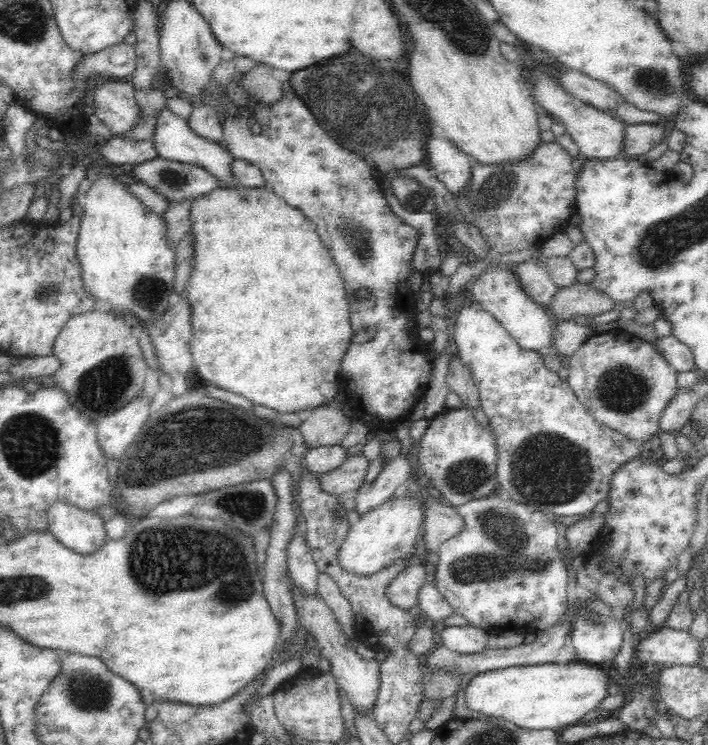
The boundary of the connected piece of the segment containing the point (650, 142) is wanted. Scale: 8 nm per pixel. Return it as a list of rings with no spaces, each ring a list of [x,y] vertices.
[[[628,123],[624,128],[623,155],[638,157],[652,150],[660,140],[665,140],[670,128],[667,123]]]

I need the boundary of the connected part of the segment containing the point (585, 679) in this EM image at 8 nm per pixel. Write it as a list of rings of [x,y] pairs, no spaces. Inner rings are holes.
[[[572,660],[562,664],[535,664],[526,666],[511,666],[504,669],[489,670],[474,675],[465,687],[465,703],[470,710],[482,712],[488,718],[504,719],[525,729],[555,729],[578,723],[582,716],[597,708],[598,704],[608,696],[608,674],[597,664]]]

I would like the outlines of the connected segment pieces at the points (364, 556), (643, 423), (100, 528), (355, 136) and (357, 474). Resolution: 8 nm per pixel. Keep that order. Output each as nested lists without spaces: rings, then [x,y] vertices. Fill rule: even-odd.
[[[401,493],[398,498],[394,496],[388,500],[382,506],[374,508],[372,512],[359,516],[359,520],[349,528],[349,532],[344,538],[344,542],[340,544],[338,552],[338,565],[349,573],[354,573],[358,576],[370,576],[371,574],[377,573],[388,566],[394,565],[394,562],[398,562],[402,559],[408,559],[412,553],[412,548],[416,543],[416,537],[418,536],[418,530],[421,530],[423,524],[423,506],[417,498],[407,498]]]
[[[616,328],[588,337],[586,342],[581,344],[581,347],[569,358],[567,381],[586,410],[598,422],[639,444],[652,438],[660,430],[658,426],[660,414],[679,388],[676,383],[676,369],[666,362],[652,344],[653,342],[646,342],[637,335],[623,331],[622,328]]]
[[[56,502],[48,510],[49,532],[75,554],[90,556],[100,550],[106,536],[105,525],[99,514],[83,512],[76,506]]]
[[[346,52],[332,62],[322,62],[320,68],[298,70],[294,74],[296,78],[290,78],[289,82],[290,90],[296,86],[292,92],[304,101],[333,140],[349,152],[358,154],[372,167],[375,175],[381,176],[388,170],[424,163],[425,134],[429,124],[422,120],[424,106],[412,92],[408,75],[405,56],[397,60],[396,70],[386,70],[380,68],[380,62]]]
[[[350,455],[338,468],[315,474],[313,477],[320,483],[322,491],[333,496],[341,496],[348,491],[361,488],[368,465],[368,460],[364,455]]]

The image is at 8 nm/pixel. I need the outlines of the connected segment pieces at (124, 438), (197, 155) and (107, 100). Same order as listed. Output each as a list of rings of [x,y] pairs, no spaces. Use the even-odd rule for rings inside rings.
[[[142,392],[134,401],[128,402],[127,405],[115,410],[114,413],[107,414],[97,420],[96,440],[98,445],[100,445],[100,449],[102,449],[102,455],[104,455],[106,462],[110,459],[119,462],[122,455],[136,440],[136,437],[140,434],[142,428],[144,428],[144,424],[149,419],[150,402],[151,398]]]
[[[166,107],[160,110],[160,114],[156,116],[154,132],[150,139],[161,158],[201,166],[219,180],[220,186],[238,186],[230,173],[230,164],[234,160],[230,151],[222,147],[221,143],[210,142],[206,138],[196,135],[188,126],[186,119],[172,113]]]
[[[96,82],[87,90],[93,98],[93,119],[102,121],[114,134],[124,134],[136,126],[138,103],[133,85],[116,82]]]

